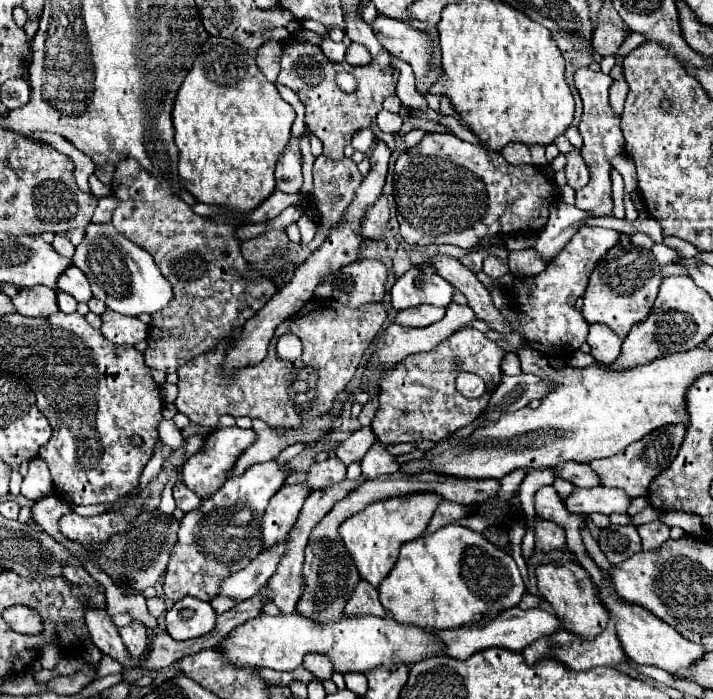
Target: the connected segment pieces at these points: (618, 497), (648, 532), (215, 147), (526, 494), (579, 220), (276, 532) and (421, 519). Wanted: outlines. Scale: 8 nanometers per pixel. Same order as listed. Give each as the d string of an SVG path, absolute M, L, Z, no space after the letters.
M591 487L591 489L575 489L567 499L565 507L571 513L627 513L631 499L621 493L621 489L609 489L609 487Z
M653 521L649 525L639 525L639 535L643 539L643 551L659 549L665 541L669 541L669 527L661 521Z
M209 37L207 49L197 57L193 69L185 77L175 109L173 127L179 147L179 179L181 185L205 205L219 205L239 213L251 213L275 191L275 165L289 141L295 111L285 103L273 83L257 69L255 59L245 49L223 37Z
M555 468L537 469L537 471L529 471L519 487L519 503L523 507L523 513L527 517L527 521L535 521L535 493L545 487L551 485L555 479Z
M555 201L555 205L551 205L549 209L549 221L537 237L537 253L543 259L551 261L563 249L563 245L569 243L569 239L573 237L573 233L577 233L585 219L589 219L589 215L581 213L581 209L577 209L575 205Z
M301 481L301 483L285 483L271 497L261 523L265 549L275 545L277 541L283 541L283 537L291 531L291 527L297 521L297 513L301 511L301 505L305 503L305 497L309 497L309 493L311 493L309 485Z
M413 493L409 497L383 499L383 501L367 505L367 509L363 509L363 511L351 515L347 521L343 521L339 527L339 533L361 573L361 579L379 587L381 579L387 577L387 573L393 569L393 565L399 557L401 545L421 537L421 533L427 529L429 519L433 517L433 513L441 501L443 501L443 497L439 497L437 493Z

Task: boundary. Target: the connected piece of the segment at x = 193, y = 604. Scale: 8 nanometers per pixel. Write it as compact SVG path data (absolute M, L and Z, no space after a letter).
M183 597L167 611L167 633L175 641L185 641L193 637L207 635L215 627L217 613L209 601L197 597Z

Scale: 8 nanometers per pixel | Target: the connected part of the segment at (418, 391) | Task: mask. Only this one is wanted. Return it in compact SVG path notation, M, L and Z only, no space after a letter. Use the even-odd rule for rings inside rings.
M473 327L453 333L431 351L409 355L379 383L379 409L371 423L373 433L383 445L415 443L419 439L439 443L451 437L459 427L471 425L489 403L491 391L501 381L499 365L503 355L505 351L495 341L489 341ZM455 359L461 361L455 363ZM461 371L475 373L485 381L487 391L479 399L467 399L455 389L455 379Z

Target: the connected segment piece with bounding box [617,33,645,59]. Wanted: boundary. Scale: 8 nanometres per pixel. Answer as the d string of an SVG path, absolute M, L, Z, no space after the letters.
M631 33L625 41L623 41L623 45L619 47L619 51L617 51L617 57L621 59L621 57L627 57L633 49L637 49L641 43L645 43L645 37L641 37L641 33Z

